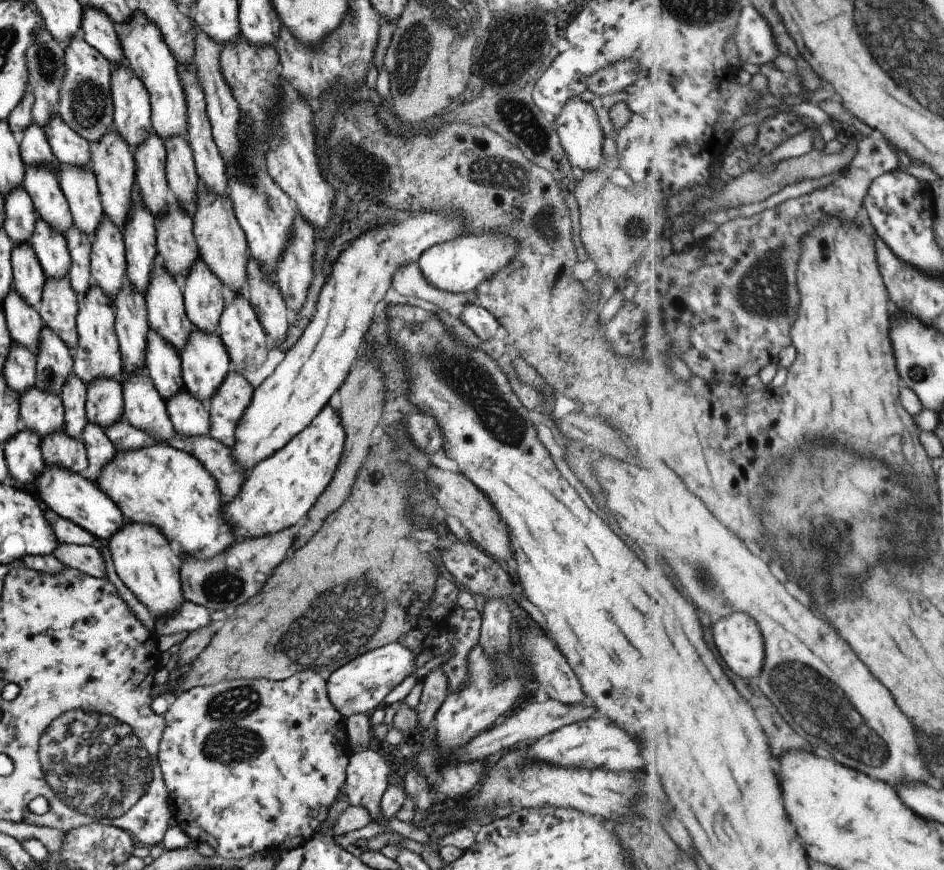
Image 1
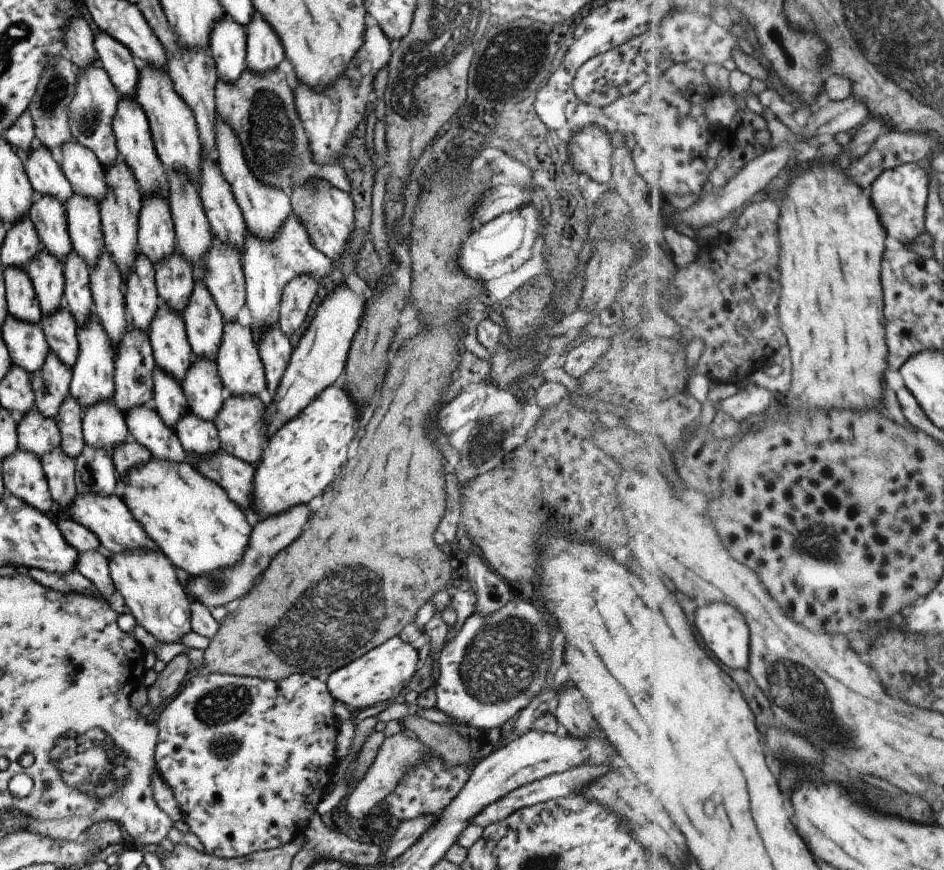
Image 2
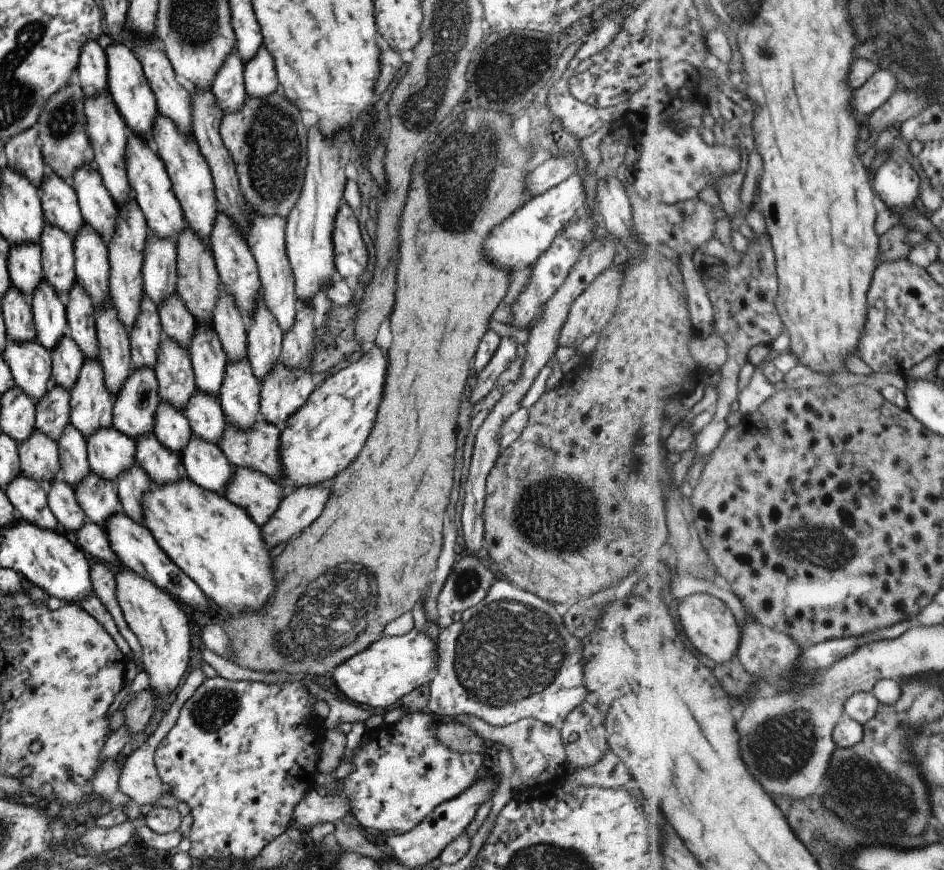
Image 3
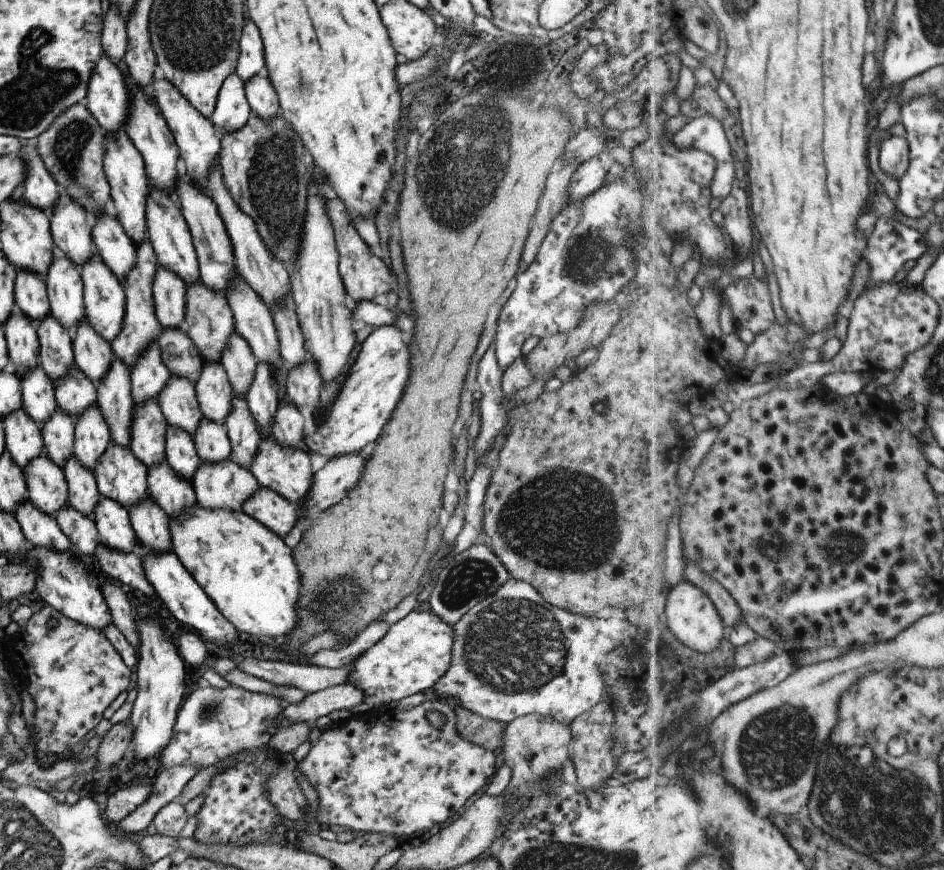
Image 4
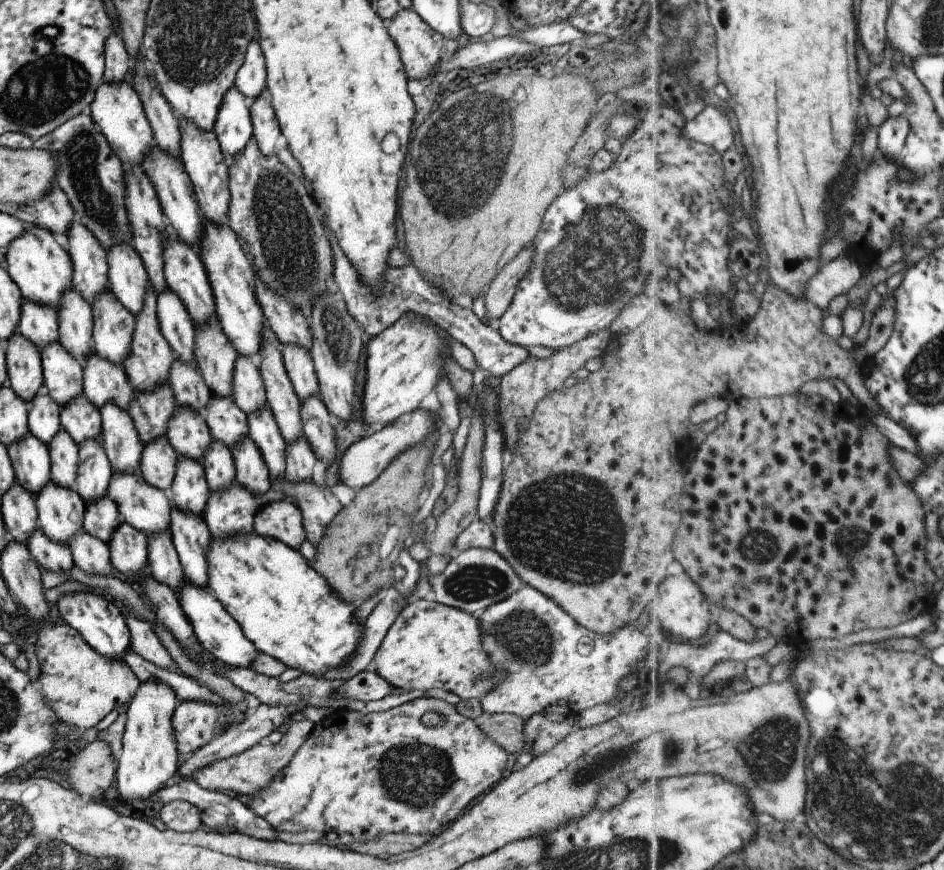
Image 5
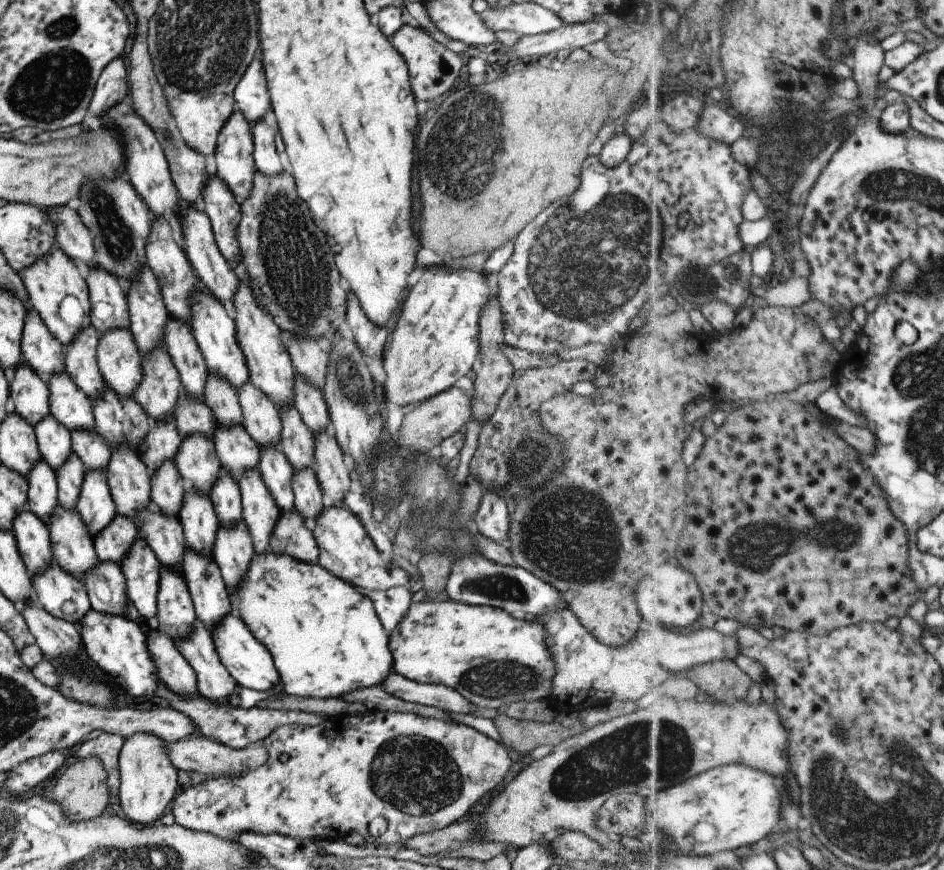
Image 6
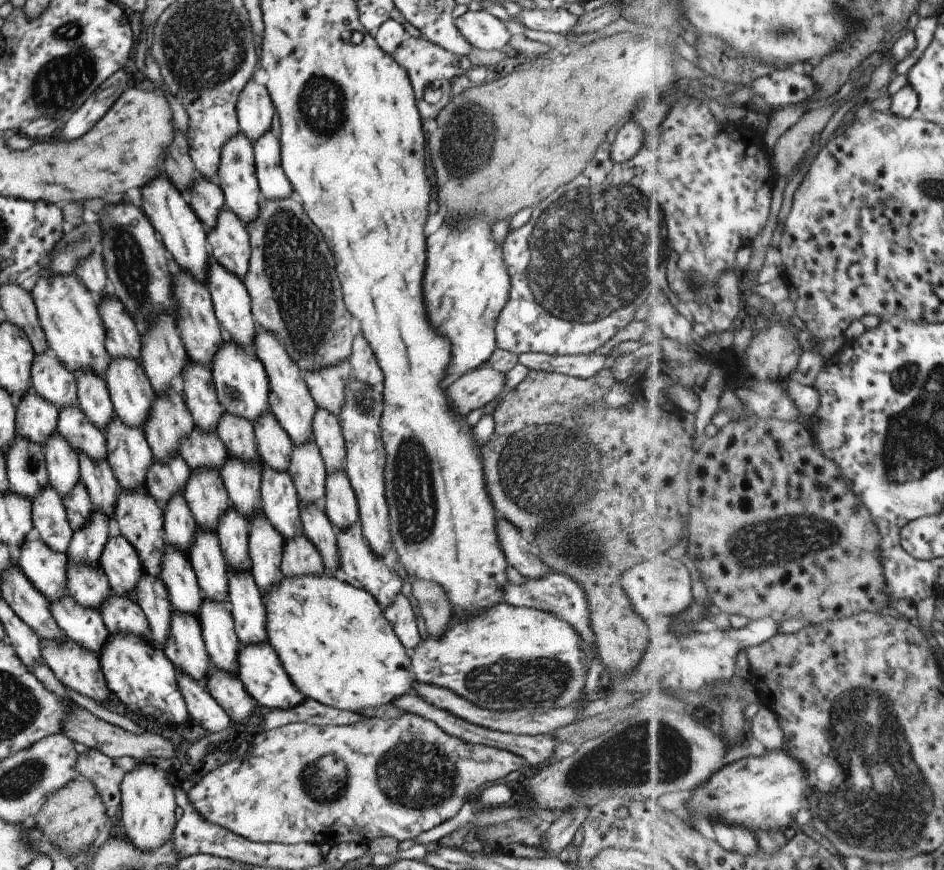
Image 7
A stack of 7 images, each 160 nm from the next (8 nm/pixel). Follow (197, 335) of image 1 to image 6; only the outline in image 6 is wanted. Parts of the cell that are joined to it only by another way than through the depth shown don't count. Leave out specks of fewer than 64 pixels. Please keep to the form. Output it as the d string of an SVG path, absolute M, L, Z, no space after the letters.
M223 468L213 481L208 492L209 500L221 525L236 523L242 518L240 494L236 478L225 472Z

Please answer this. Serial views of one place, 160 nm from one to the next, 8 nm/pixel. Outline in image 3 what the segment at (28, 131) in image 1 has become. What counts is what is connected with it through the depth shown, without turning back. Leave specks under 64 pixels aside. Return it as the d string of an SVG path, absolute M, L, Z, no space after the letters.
M52 172L40 180L37 190L44 222L57 226L72 238L83 220L71 184Z

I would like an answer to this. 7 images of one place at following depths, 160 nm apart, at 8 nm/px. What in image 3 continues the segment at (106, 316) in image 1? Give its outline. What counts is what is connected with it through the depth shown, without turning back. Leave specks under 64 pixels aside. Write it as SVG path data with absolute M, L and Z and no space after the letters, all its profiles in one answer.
M84 356L73 388L70 388L68 422L86 438L99 427L111 427L112 394L106 389L100 362Z

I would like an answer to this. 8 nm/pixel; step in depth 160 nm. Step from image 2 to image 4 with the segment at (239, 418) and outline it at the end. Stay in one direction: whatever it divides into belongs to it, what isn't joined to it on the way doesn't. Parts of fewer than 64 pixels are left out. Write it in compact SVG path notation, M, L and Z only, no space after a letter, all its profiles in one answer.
M271 436L260 438L258 450L254 452L251 464L248 464L248 471L255 477L259 487L270 488L280 494L297 510L300 509L300 504L304 501L313 478L308 454L299 447L280 445Z

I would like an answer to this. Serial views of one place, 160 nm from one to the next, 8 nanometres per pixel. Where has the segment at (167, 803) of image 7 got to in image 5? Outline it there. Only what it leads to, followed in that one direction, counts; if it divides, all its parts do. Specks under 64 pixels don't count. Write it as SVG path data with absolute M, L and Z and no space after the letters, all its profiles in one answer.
M149 679L138 683L125 708L126 721L121 739L121 756L116 760L117 764L115 764L113 773L119 796L133 808L137 806L146 808L144 803L152 796L153 791L165 786L165 780L175 774L180 764L181 757L176 751L173 727L171 726L171 717L177 703L176 694L172 688L169 688L169 685Z

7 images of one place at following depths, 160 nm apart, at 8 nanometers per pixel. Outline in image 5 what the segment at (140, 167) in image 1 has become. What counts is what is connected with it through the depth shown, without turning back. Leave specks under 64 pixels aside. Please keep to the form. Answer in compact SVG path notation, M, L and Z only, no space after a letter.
M167 286L157 293L156 317L159 330L175 358L183 362L193 361L193 322L181 299Z

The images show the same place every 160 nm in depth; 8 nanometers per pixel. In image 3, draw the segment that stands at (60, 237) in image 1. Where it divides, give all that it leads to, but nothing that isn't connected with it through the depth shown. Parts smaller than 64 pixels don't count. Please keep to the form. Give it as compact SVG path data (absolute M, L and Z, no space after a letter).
M41 279L28 300L36 330L35 340L50 351L61 337L67 335L68 321L64 299L58 296L45 279Z

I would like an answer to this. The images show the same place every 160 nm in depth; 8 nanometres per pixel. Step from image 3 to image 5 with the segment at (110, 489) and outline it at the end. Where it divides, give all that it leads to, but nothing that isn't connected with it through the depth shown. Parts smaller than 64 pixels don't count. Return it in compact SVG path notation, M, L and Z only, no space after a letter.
M122 521L106 542L109 562L133 586L136 586L139 577L147 574L144 566L147 554L146 535Z

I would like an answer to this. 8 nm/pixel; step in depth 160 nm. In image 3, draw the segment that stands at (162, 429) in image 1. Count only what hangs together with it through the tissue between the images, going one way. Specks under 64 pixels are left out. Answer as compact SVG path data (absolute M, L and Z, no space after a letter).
M152 432L143 433L134 441L134 460L155 485L172 483L185 477L181 455L165 448Z

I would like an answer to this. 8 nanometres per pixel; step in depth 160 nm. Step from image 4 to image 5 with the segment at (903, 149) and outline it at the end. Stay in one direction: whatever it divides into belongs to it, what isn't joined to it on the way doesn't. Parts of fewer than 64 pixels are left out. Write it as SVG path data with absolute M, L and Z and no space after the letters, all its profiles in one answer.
M904 113L896 118L887 118L884 123L879 125L878 130L877 148L880 155L901 163L900 156L911 129L911 123Z

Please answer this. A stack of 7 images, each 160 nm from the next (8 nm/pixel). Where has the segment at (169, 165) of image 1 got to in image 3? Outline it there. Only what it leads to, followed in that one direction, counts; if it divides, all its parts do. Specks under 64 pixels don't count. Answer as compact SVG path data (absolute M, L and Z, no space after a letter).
M189 227L175 238L176 243L176 287L174 290L184 300L187 310L197 323L209 323L221 286L216 273L213 255L208 247Z

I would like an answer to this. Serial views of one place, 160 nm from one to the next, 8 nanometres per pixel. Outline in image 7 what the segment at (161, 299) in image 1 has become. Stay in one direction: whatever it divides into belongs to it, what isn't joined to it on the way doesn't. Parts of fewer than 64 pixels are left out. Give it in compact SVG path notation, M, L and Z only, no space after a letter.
M215 469L190 470L182 495L199 529L214 530L217 519L229 506L225 487Z

